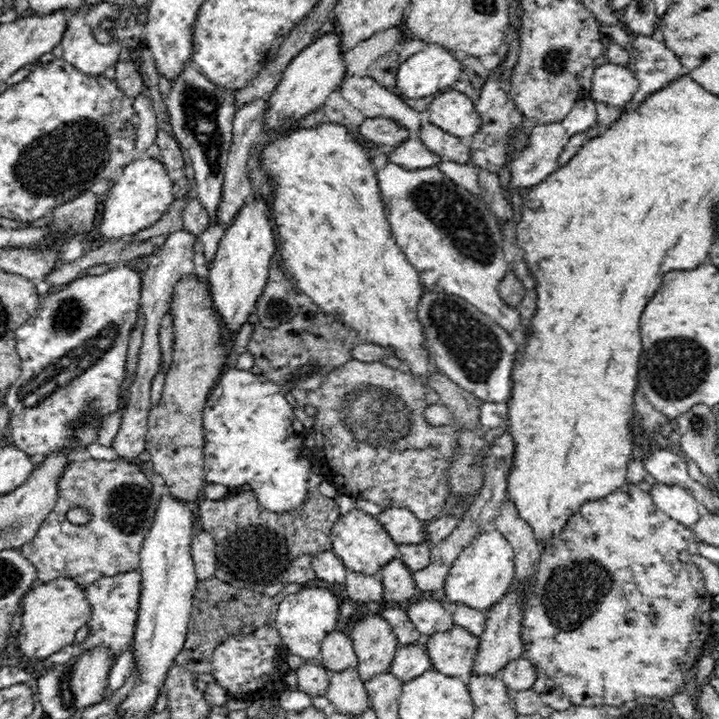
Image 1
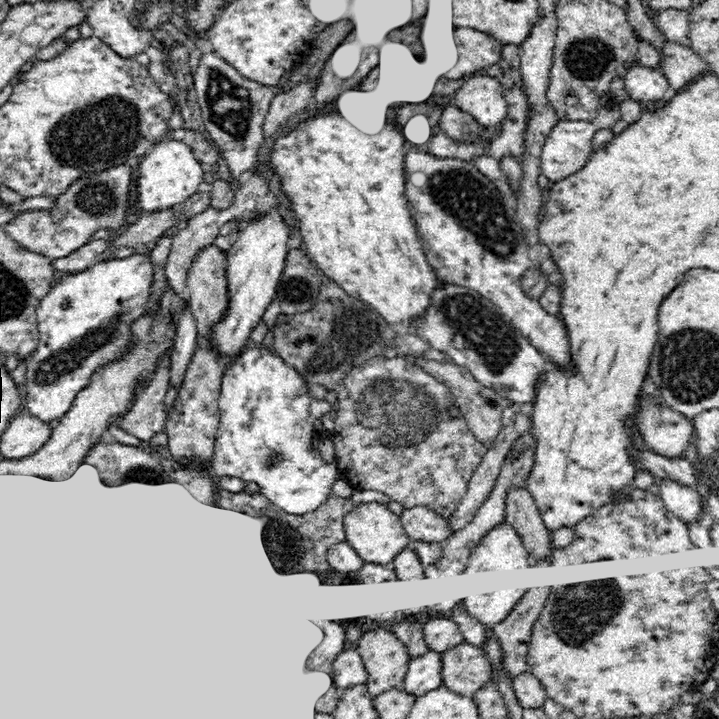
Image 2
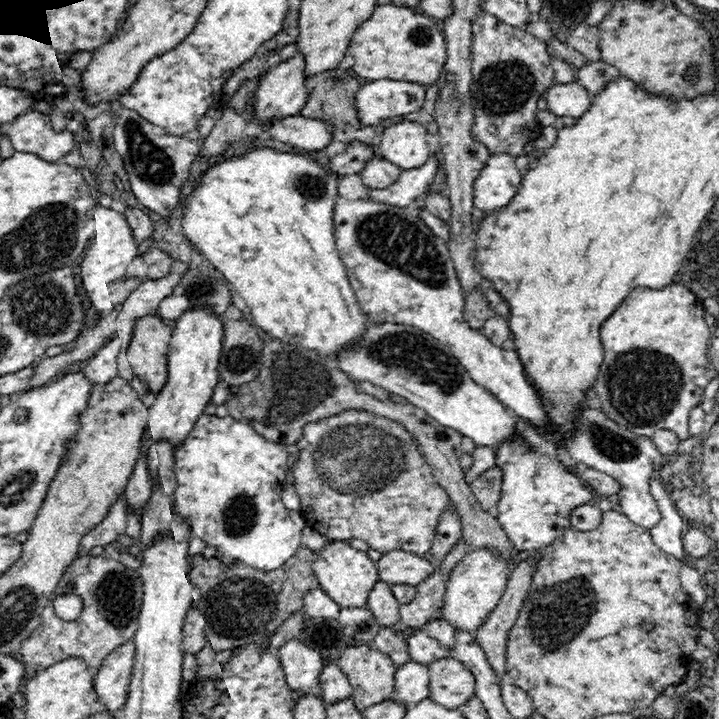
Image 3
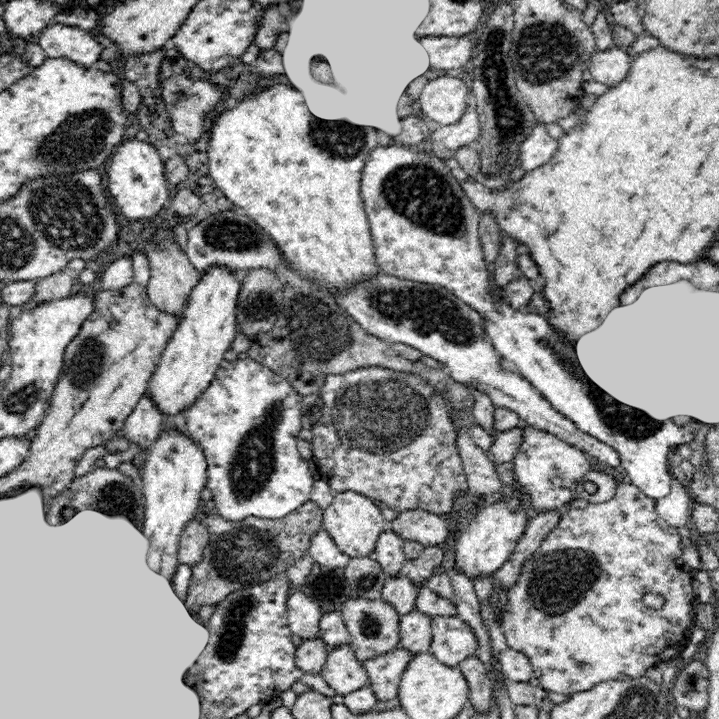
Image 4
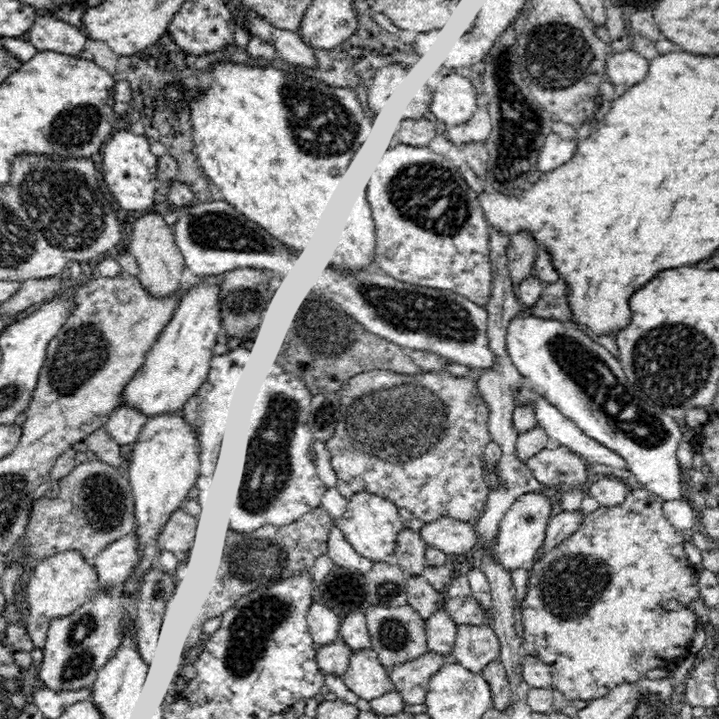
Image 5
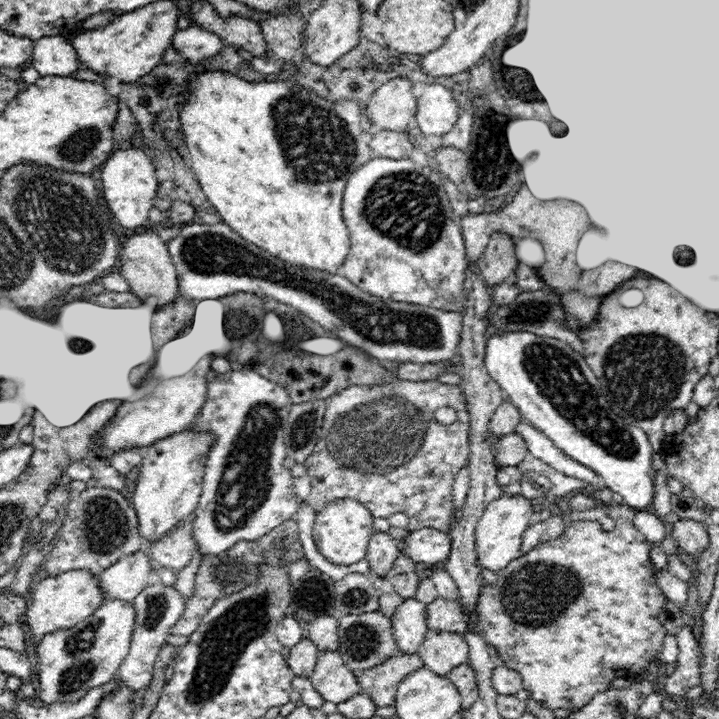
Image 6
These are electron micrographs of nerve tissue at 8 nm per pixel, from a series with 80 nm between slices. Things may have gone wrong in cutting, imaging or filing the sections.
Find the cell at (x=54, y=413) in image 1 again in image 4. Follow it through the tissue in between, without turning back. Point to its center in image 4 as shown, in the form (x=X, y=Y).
(x=36, y=345)

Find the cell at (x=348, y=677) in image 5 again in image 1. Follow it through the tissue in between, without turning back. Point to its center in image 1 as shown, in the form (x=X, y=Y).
(x=346, y=691)

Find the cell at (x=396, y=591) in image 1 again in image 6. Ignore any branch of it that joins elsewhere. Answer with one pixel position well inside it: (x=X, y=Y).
(x=383, y=550)

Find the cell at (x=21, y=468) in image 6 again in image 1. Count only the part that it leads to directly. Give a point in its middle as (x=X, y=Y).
(x=9, y=467)

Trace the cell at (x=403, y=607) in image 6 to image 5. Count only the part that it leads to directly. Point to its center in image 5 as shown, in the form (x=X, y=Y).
(x=441, y=631)

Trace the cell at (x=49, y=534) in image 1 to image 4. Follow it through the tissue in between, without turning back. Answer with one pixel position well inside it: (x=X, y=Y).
(x=110, y=507)

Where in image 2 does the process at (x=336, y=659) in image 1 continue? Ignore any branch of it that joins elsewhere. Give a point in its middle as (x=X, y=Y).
(x=349, y=670)

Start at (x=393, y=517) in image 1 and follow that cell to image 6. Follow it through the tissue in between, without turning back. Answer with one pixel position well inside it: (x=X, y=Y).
(x=426, y=546)

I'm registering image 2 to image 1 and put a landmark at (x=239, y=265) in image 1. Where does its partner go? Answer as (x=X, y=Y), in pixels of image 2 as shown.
(x=262, y=245)

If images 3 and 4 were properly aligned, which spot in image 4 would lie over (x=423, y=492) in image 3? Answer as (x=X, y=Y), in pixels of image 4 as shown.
(x=436, y=452)

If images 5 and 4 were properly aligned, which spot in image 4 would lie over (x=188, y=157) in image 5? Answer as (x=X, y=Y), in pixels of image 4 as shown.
(x=198, y=162)

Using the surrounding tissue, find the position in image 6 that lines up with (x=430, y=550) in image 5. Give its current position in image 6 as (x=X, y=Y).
(x=399, y=560)

